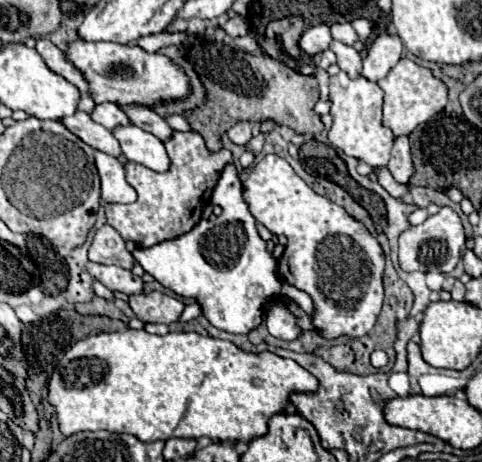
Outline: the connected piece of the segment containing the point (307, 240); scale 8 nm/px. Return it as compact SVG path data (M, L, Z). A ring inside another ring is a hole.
M278 155L262 157L250 173L242 177L242 183L244 201L248 201L252 215L272 233L288 237L278 265L290 267L286 283L306 291L314 301L313 331L324 339L342 335L356 339L366 335L374 327L384 301L384 253L380 243L342 207L316 195Z

